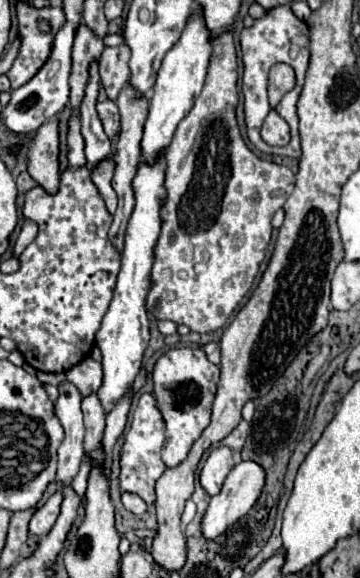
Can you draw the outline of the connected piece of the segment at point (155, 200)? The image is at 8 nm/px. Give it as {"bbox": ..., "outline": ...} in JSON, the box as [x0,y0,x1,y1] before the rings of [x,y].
{"bbox":[96,158,166,414],"outline":[[[164,158],[156,160],[152,166],[146,162],[140,162],[138,174],[132,182],[134,196],[136,196],[136,208],[132,212],[128,232],[126,232],[126,244],[122,254],[122,268],[118,272],[118,282],[114,288],[114,298],[110,302],[110,308],[102,320],[100,330],[96,332],[96,346],[102,352],[102,386],[98,388],[98,398],[108,414],[116,402],[128,392],[132,386],[140,366],[142,356],[150,340],[148,332],[148,318],[146,318],[146,294],[150,290],[150,270],[152,270],[152,258],[154,258],[154,246],[160,234],[160,206],[164,202],[164,170],[166,162]]]}

